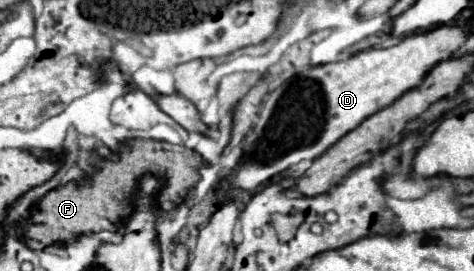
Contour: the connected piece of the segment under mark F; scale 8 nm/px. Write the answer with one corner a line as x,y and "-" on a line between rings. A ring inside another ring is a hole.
128,139
118,151
118,159
102,159
102,169
98,169
86,183
66,183
48,191
36,205
32,205
30,217
20,223
20,241
30,249
44,249
52,243
68,243
74,237
90,231
116,231
122,219
130,213
130,195
134,191
136,179
142,173
166,175
166,185
160,191
158,203
160,211
166,211
180,203
188,191
198,183
196,165
200,155
184,145
170,145
154,139

